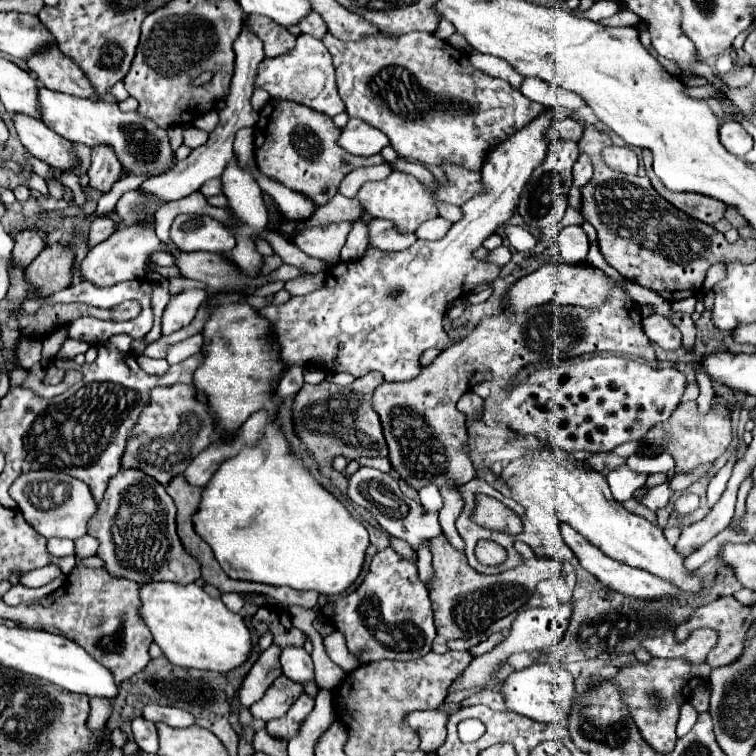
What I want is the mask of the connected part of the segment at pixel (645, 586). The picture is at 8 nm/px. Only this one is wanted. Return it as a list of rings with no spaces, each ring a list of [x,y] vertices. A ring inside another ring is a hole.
[[[560,524],[562,528],[562,536],[564,536],[564,542],[572,548],[572,552],[578,556],[580,564],[592,574],[596,576],[596,580],[600,584],[604,584],[606,588],[614,590],[614,592],[620,592],[628,598],[636,598],[636,600],[666,600],[666,598],[678,598],[680,596],[680,590],[676,586],[672,586],[670,582],[664,582],[640,568],[632,568],[628,564],[622,564],[610,556],[606,556],[598,546],[590,544],[584,536],[578,536],[578,532],[574,528],[570,528],[568,524]]]

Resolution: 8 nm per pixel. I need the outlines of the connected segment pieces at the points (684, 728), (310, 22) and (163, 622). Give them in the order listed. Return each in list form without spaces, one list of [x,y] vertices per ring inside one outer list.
[[[686,702],[680,710],[680,720],[678,720],[678,728],[676,728],[676,734],[678,736],[684,736],[696,722],[698,718],[698,712],[694,710],[694,706],[690,706],[690,702]]]
[[[312,12],[310,16],[306,16],[306,18],[300,22],[300,30],[302,30],[302,34],[314,36],[316,40],[322,40],[322,36],[326,36],[326,32],[328,32],[326,22],[320,18],[318,12]]]
[[[144,584],[140,586],[140,600],[140,616],[148,624],[154,642],[172,664],[228,674],[248,660],[252,652],[252,636],[244,618],[230,612],[220,598],[212,598],[198,584]]]

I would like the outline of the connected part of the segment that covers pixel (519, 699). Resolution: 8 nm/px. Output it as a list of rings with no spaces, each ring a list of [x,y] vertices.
[[[542,662],[542,664],[532,664],[530,668],[524,668],[520,672],[514,672],[506,678],[504,684],[504,698],[508,710],[522,714],[530,720],[542,722],[542,724],[562,724],[572,708],[574,700],[574,678],[568,670]]]

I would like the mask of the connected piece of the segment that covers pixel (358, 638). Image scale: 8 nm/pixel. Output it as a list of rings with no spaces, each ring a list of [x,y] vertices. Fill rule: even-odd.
[[[394,548],[376,552],[362,584],[346,598],[334,600],[330,624],[344,634],[348,650],[362,664],[382,658],[414,660],[428,654],[436,628],[428,590],[418,578],[416,560],[402,558]]]

